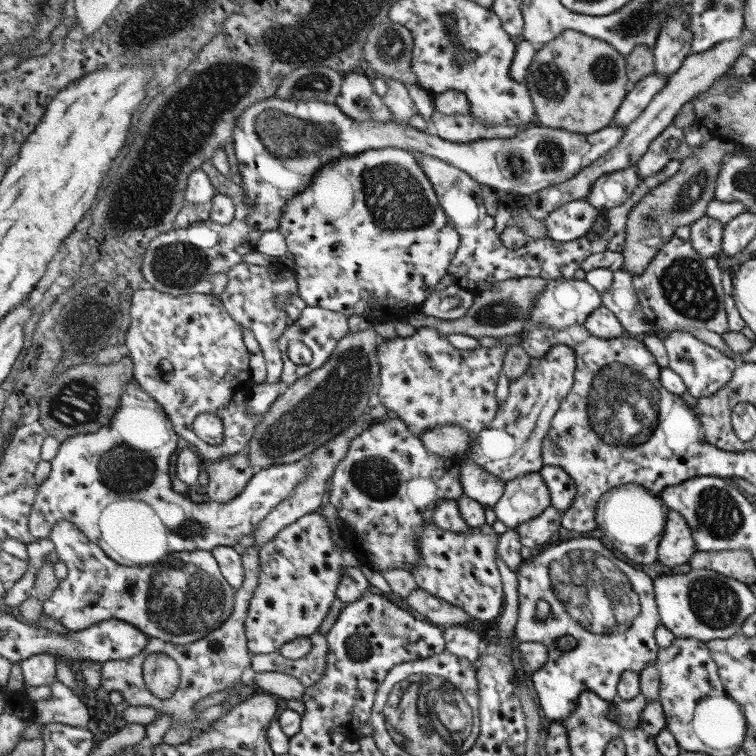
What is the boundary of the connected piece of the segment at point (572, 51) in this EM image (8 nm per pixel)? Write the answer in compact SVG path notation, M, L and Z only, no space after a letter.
M573 29L539 47L525 82L534 98L539 125L577 134L591 134L611 124L629 87L622 54L610 44Z

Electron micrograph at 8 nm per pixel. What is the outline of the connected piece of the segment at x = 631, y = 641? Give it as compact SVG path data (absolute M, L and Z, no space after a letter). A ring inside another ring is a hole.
M581 536L554 545L541 553L536 552L531 558L523 561L517 572L517 581L519 613L515 634L521 642L543 643L551 654L549 660L538 671L532 673L532 683L540 700L540 708L548 719L561 722L569 718L577 710L579 699L587 690L594 691L599 698L606 701L615 699L622 673L641 672L641 669L645 669L655 660L658 646L654 639L654 630L660 625L660 618L654 601L651 578L647 578L645 572L639 572L615 558L605 548L605 544L601 544L601 540L597 542L595 538ZM539 600L545 600L551 605L546 619L539 618ZM567 636L574 637L577 642L573 651L558 649L558 640Z

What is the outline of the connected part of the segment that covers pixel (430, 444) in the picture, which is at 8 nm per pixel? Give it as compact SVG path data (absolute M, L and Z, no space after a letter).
M446 424L428 430L422 436L427 451L431 454L453 459L467 453L473 445L473 437L458 424Z

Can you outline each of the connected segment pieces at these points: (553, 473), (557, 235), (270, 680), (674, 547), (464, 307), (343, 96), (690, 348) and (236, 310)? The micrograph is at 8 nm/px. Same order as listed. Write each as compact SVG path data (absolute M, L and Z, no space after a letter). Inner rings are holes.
M547 465L540 470L552 494L552 505L563 514L574 505L577 485L573 477L560 466Z
M586 198L560 206L546 218L548 237L561 242L581 238L591 230L591 224L599 220L599 214L600 210L593 208Z
M284 672L252 673L250 678L254 679L263 692L277 695L283 699L302 700L305 694L306 686L295 676Z
M668 510L656 548L656 560L665 566L677 566L688 562L694 552L690 527L679 513Z
M452 284L433 293L422 305L422 313L443 320L458 320L473 307L477 292Z
M355 72L344 74L342 89L337 102L348 117L356 121L381 121L389 124L394 113L386 105L384 97L375 94L372 78Z
M687 331L668 332L667 338L662 342L668 358L666 368L681 378L687 392L696 399L710 397L725 386L738 363L731 356L728 357L725 353L708 346Z
M243 262L241 265L235 265L228 272L228 275L230 281L221 296L223 305L234 316L234 319L238 320L241 326L249 328L253 332L259 342L268 367L265 384L279 383L284 372L280 339L289 327L301 319L301 315L308 308L307 302L299 296L296 273L276 262L267 266L257 266ZM287 292L293 294L291 300L285 303L283 308L277 308L273 298L277 294L287 294Z

